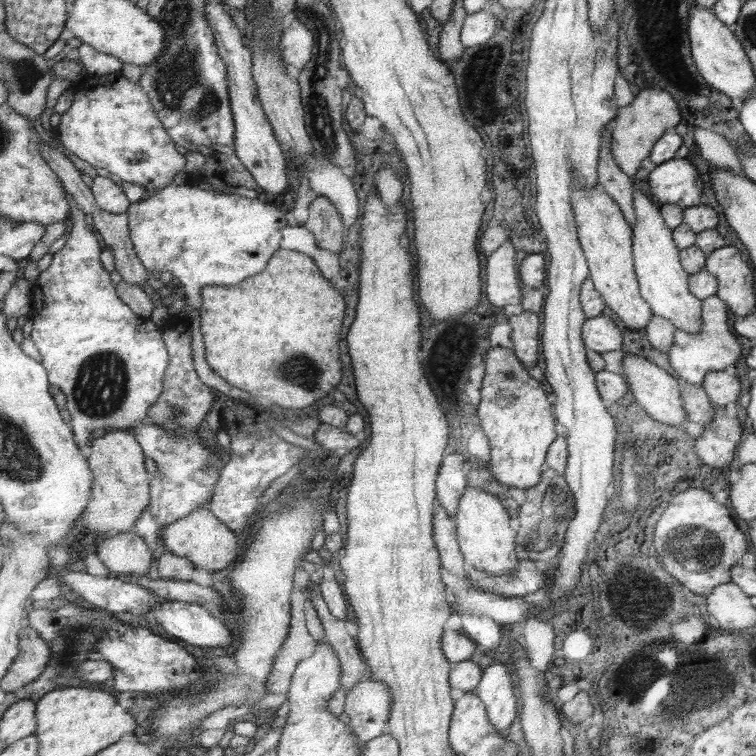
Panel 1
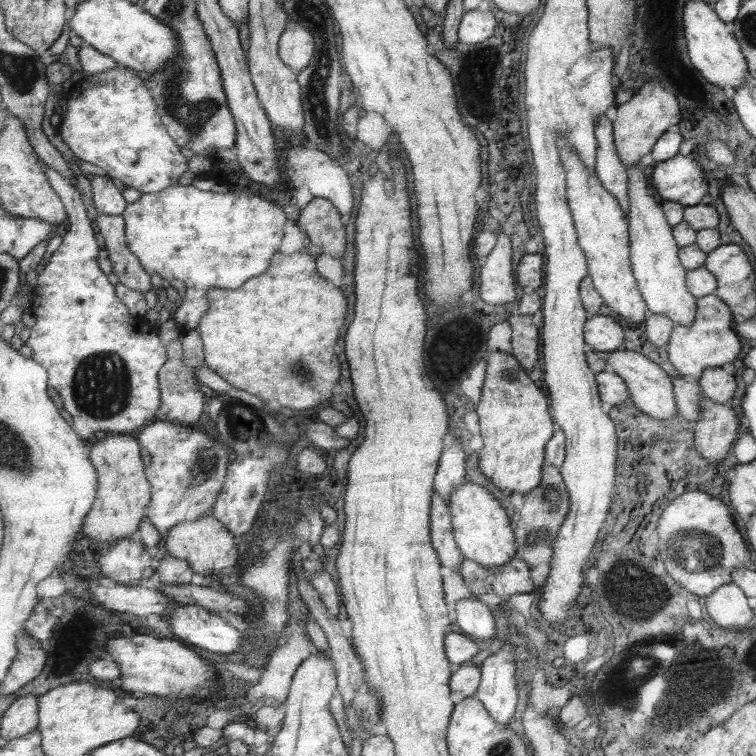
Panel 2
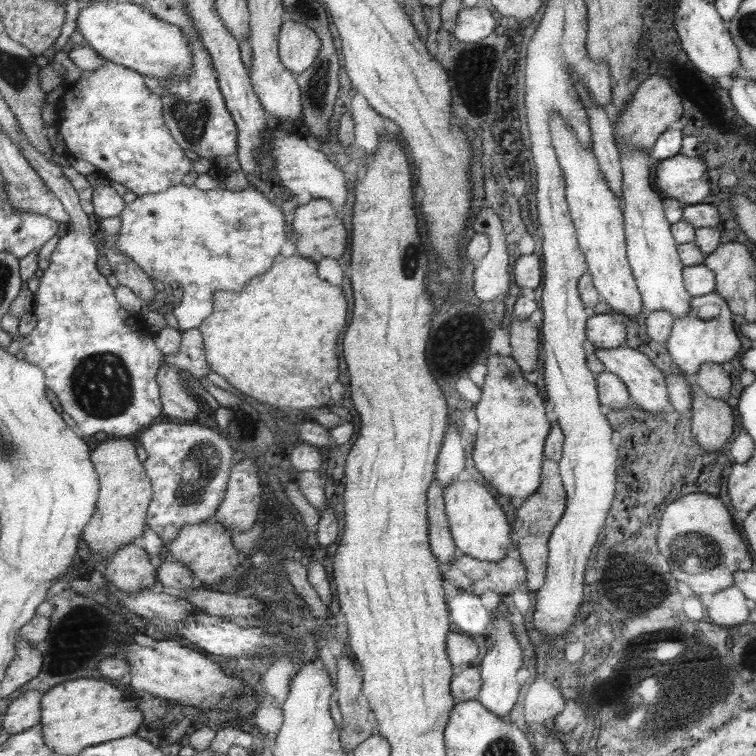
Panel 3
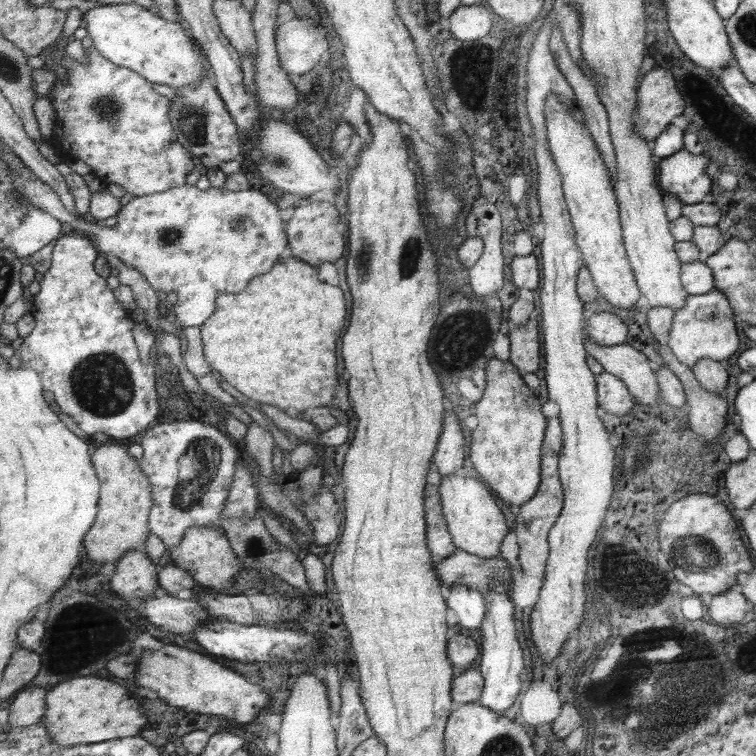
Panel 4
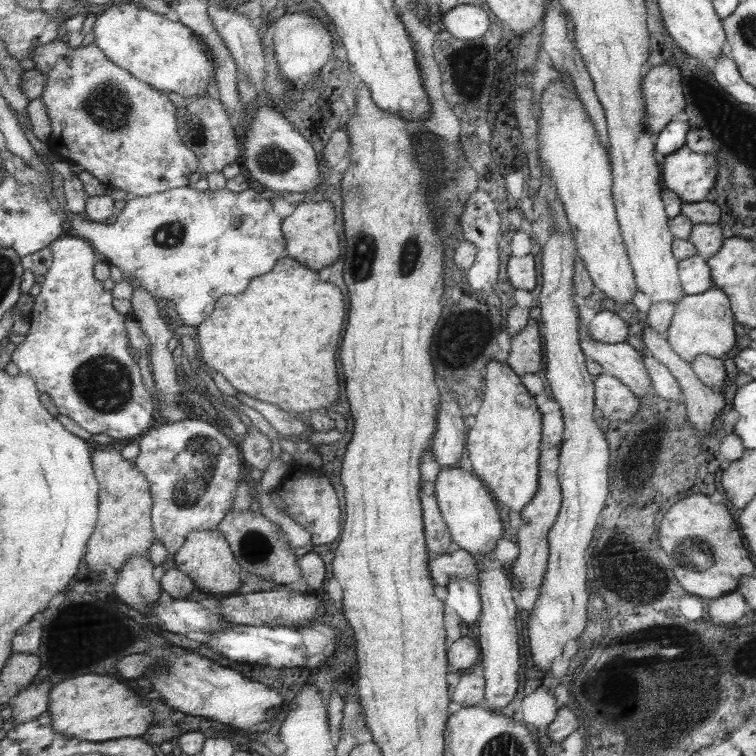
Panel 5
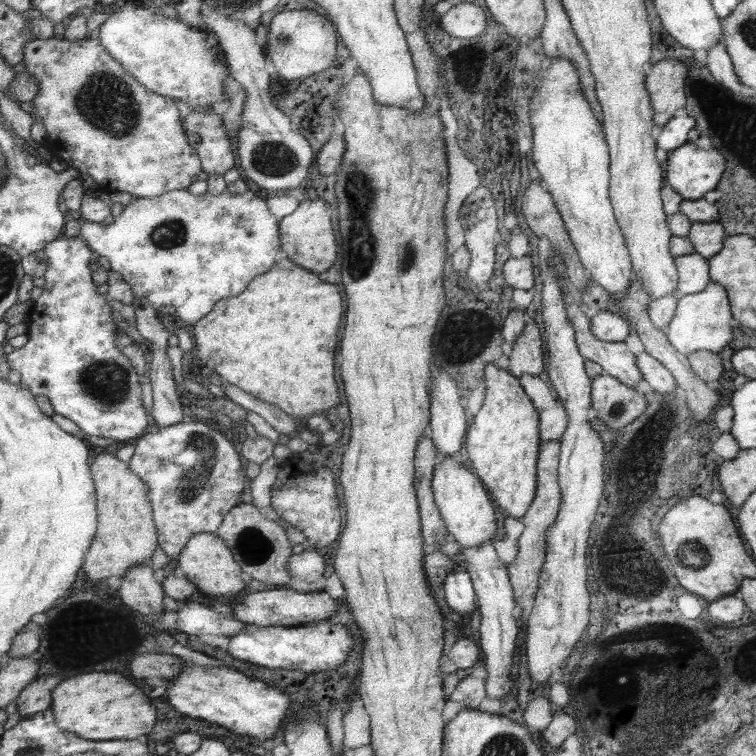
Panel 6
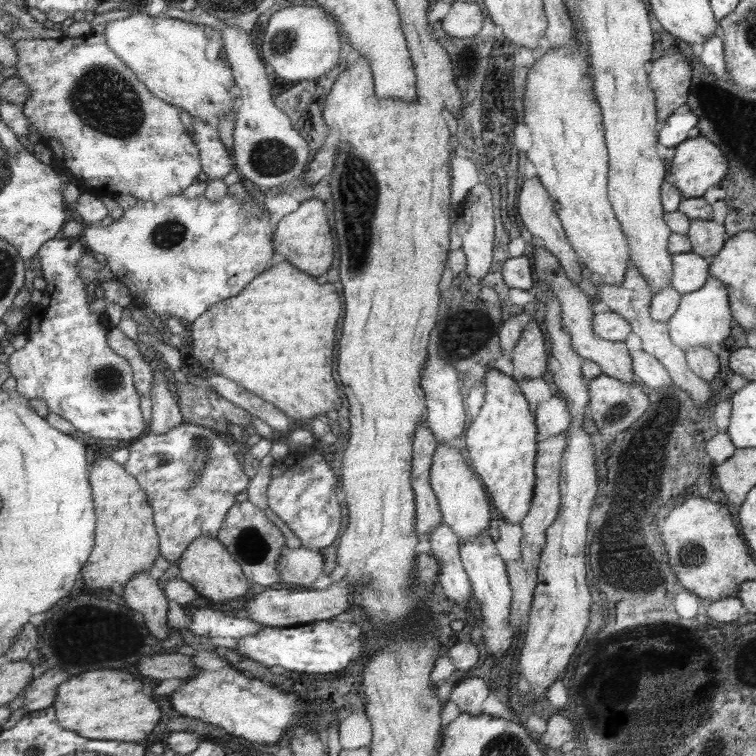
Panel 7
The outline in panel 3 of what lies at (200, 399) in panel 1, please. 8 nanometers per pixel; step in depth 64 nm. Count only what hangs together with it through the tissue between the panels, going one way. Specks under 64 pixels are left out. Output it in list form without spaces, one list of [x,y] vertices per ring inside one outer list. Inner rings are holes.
[[[169,362],[159,370],[159,384],[163,386],[163,418],[169,422],[189,424],[197,420],[197,414],[201,414],[199,400],[191,390],[187,390],[185,376],[189,376],[189,372],[183,372]]]

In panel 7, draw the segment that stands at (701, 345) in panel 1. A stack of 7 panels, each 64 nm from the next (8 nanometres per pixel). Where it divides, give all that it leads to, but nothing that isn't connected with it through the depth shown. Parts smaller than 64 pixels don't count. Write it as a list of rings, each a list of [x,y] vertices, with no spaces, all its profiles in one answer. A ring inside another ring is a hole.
[[[707,276],[703,288],[699,288],[697,292],[683,294],[679,308],[667,320],[667,330],[669,330],[671,342],[675,342],[675,348],[681,348],[683,352],[687,348],[709,348],[711,350],[713,344],[721,344],[729,336],[729,330],[731,330],[733,314],[729,314],[729,304],[731,302],[729,302],[727,286],[715,276]]]

